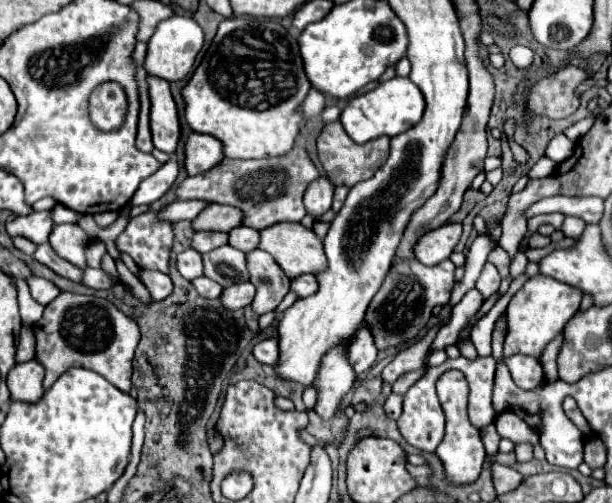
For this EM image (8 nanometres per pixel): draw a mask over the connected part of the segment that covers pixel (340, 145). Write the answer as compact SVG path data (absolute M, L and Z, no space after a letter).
M335 120L335 122L327 122L317 138L317 158L335 186L343 184L351 188L357 182L371 178L375 170L381 168L381 164L389 156L389 140L391 140L389 136L379 136L379 140L369 140L367 144L355 144L347 136L347 132L343 132L343 126L339 124L339 120Z

